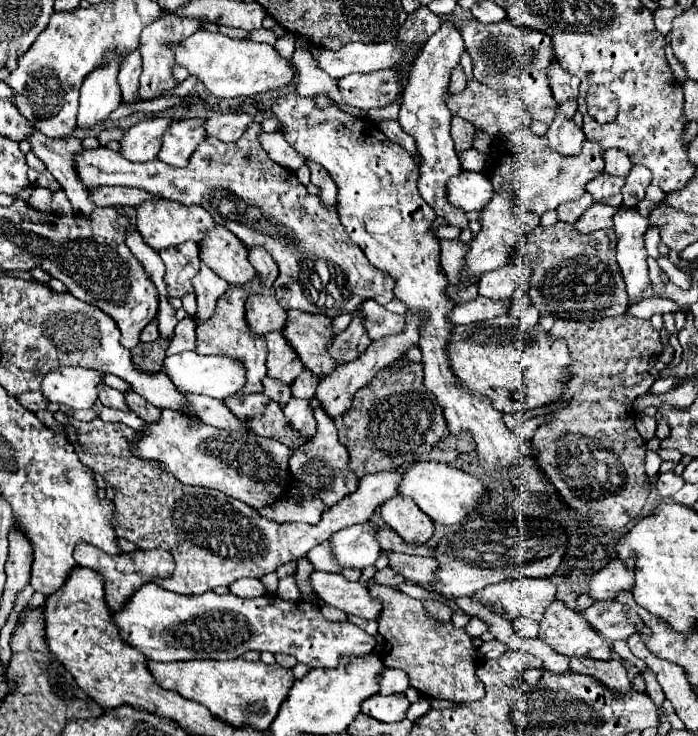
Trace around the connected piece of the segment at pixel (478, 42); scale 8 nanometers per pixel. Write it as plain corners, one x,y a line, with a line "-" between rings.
454,19
454,23
460,29
466,43
466,51
474,61
474,77
500,93
522,99
532,119
552,123
552,117
556,113
556,101
548,87
546,69
554,57
554,51
548,35
538,33
534,29
514,27
510,21
482,25
476,19

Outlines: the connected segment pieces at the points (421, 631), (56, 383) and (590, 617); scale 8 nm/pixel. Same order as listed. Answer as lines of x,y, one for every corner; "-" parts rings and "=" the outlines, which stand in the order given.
374,579
368,581
368,589
374,597
384,599
384,609
378,617
378,631
386,639
386,649
382,651
386,667
402,669
410,677
412,687
428,699
480,701
484,697
484,683
474,673
476,649
472,637
464,629
454,627
452,621
430,619
420,601
392,587
376,585
=
60,367
44,377
42,389
52,403
72,409
90,409
98,399
96,385
100,383
104,383
104,375
100,371
=
598,601
584,611
584,619
608,641
628,639
634,633
648,635
648,627
638,615
628,611
618,601

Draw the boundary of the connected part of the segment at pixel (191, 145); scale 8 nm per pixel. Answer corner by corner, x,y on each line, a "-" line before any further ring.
204,119
176,121
162,137
162,149
158,153
158,159
172,167
186,167
190,155
204,139

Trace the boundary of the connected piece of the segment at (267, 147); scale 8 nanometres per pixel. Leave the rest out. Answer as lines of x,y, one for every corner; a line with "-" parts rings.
260,131
260,145
268,153
268,157
272,157
272,161
276,161
278,165
284,165
284,169
296,171
306,163
306,159
292,145
288,145
284,133
280,131
278,133

